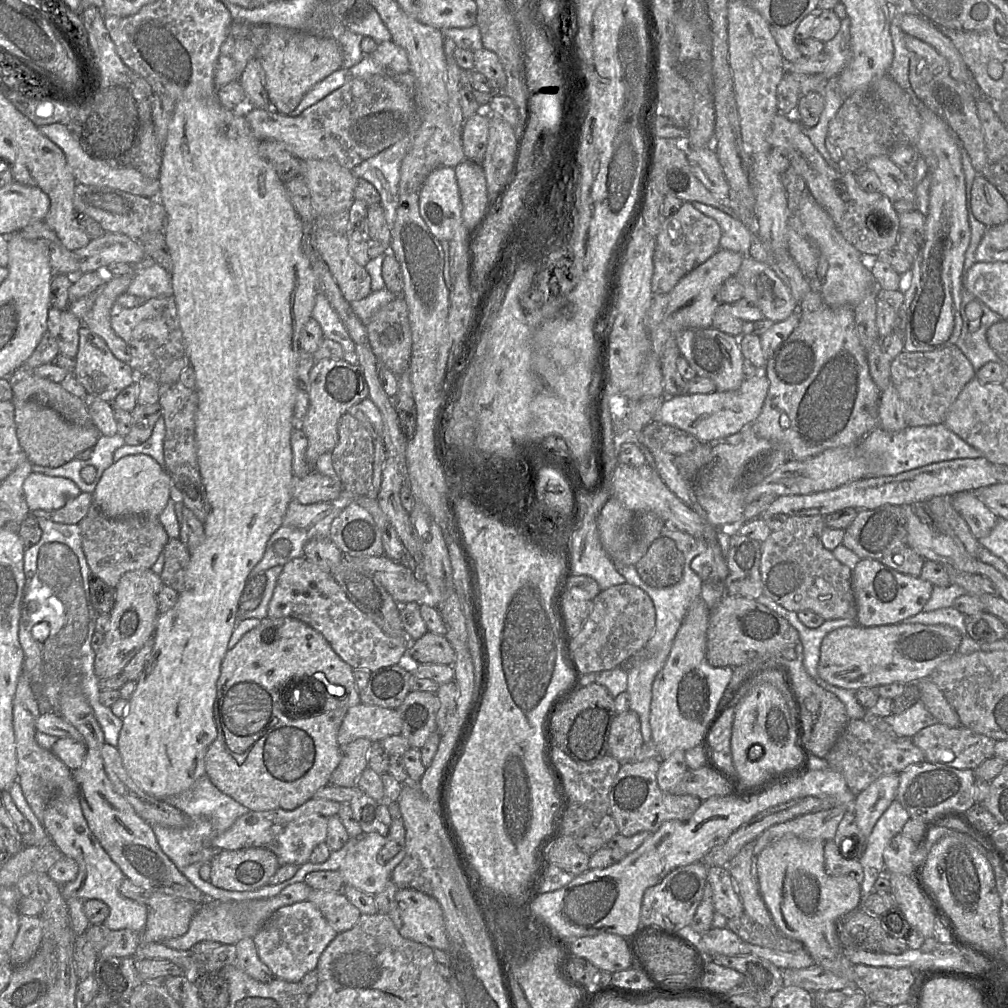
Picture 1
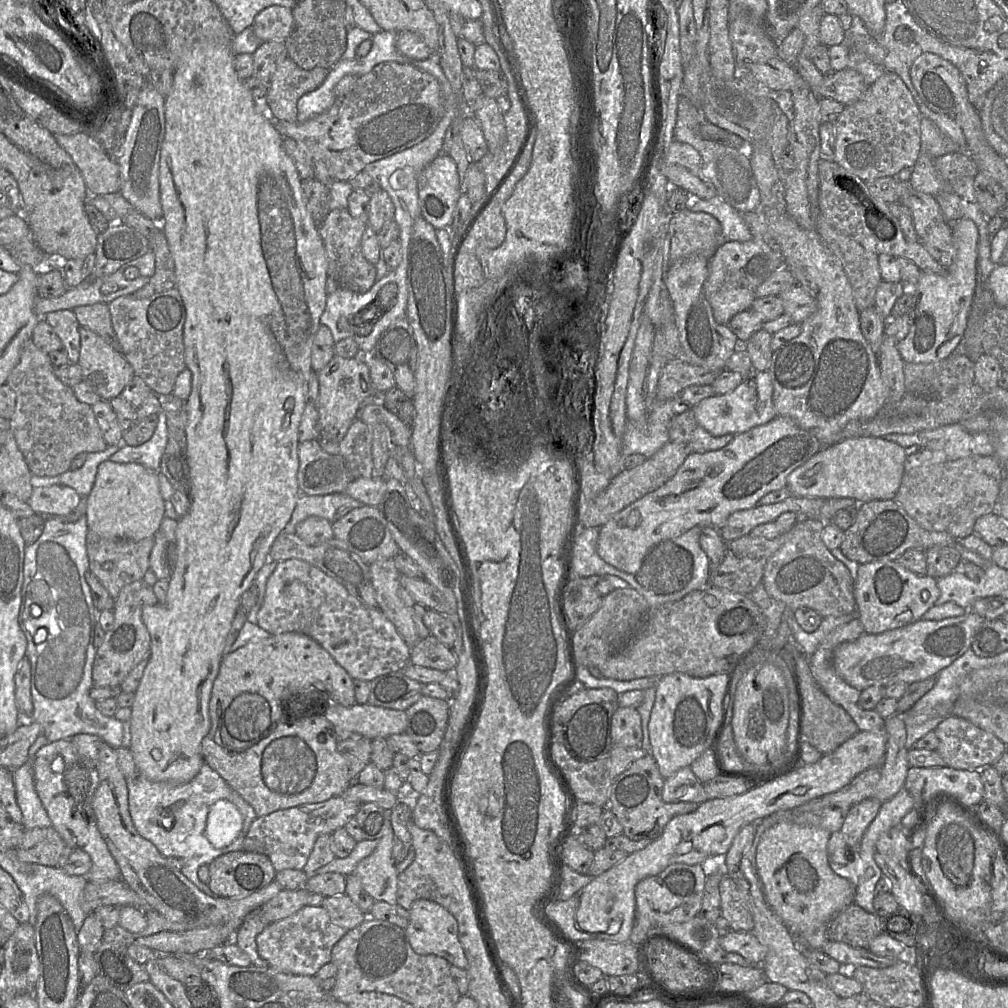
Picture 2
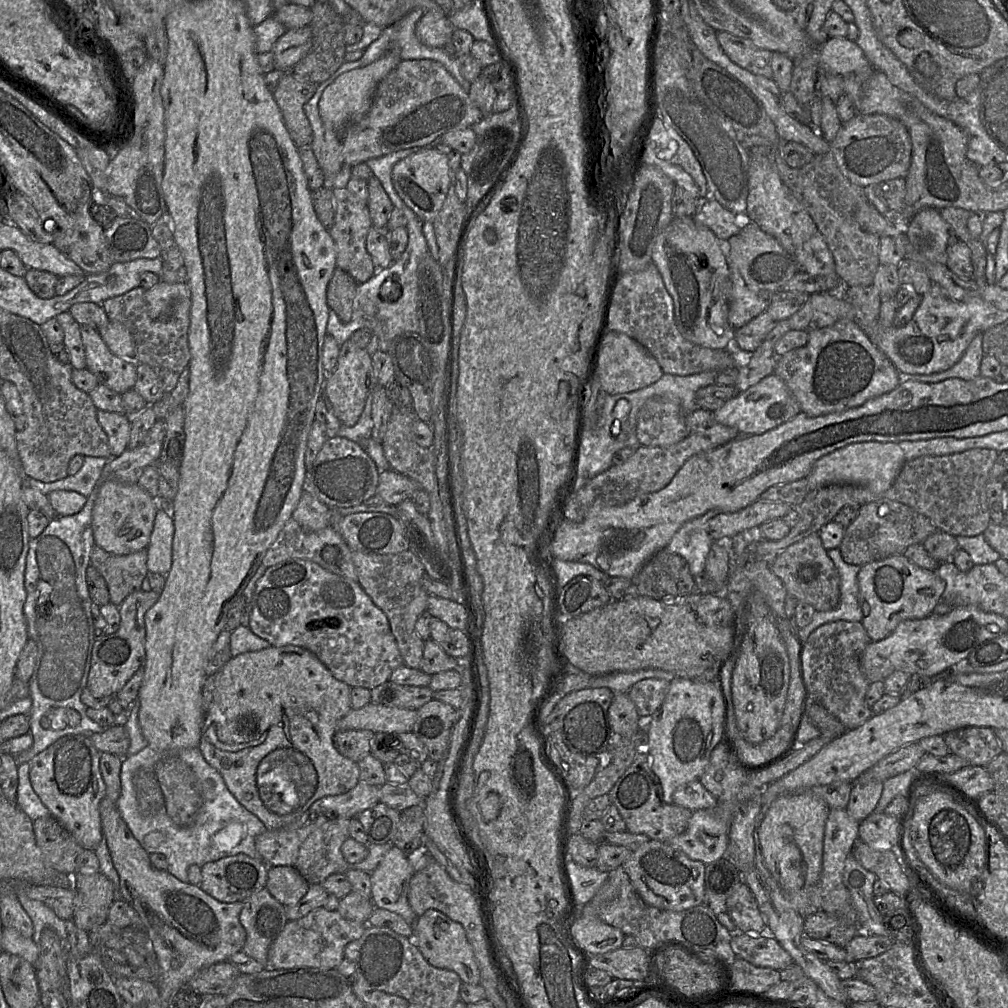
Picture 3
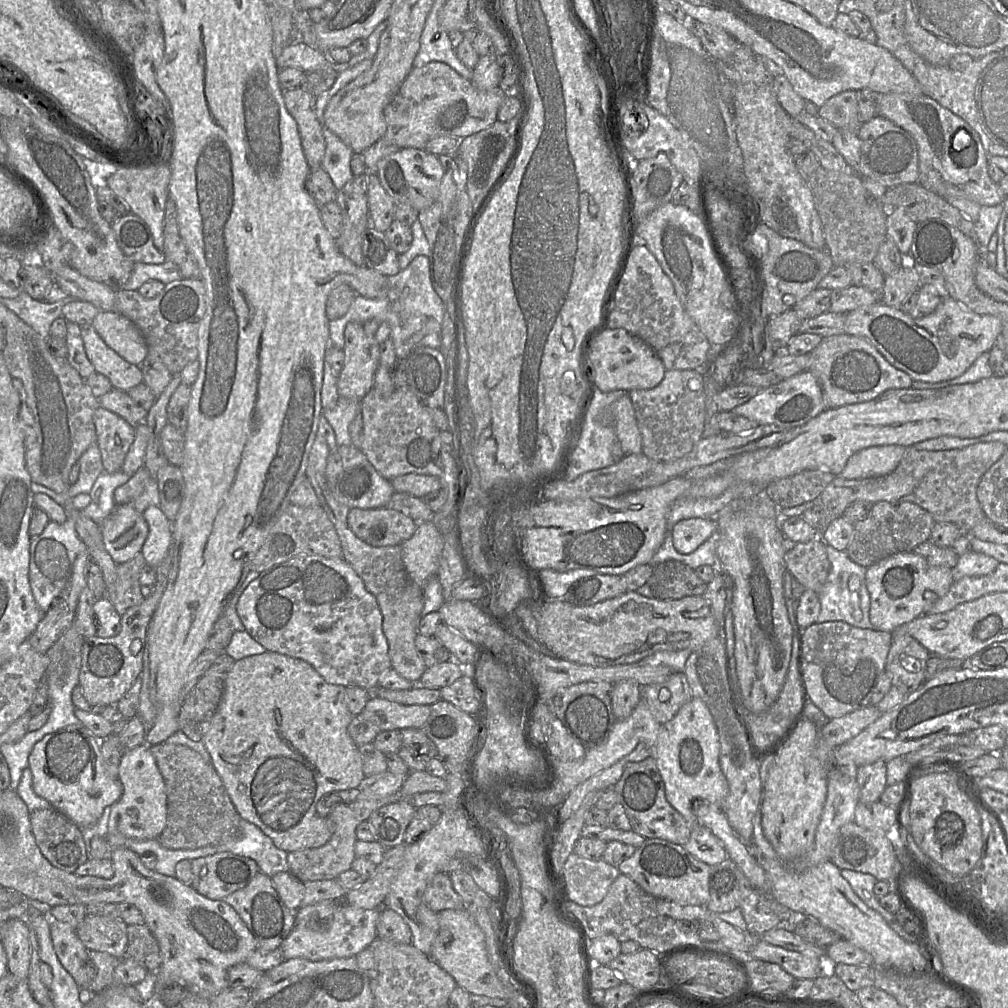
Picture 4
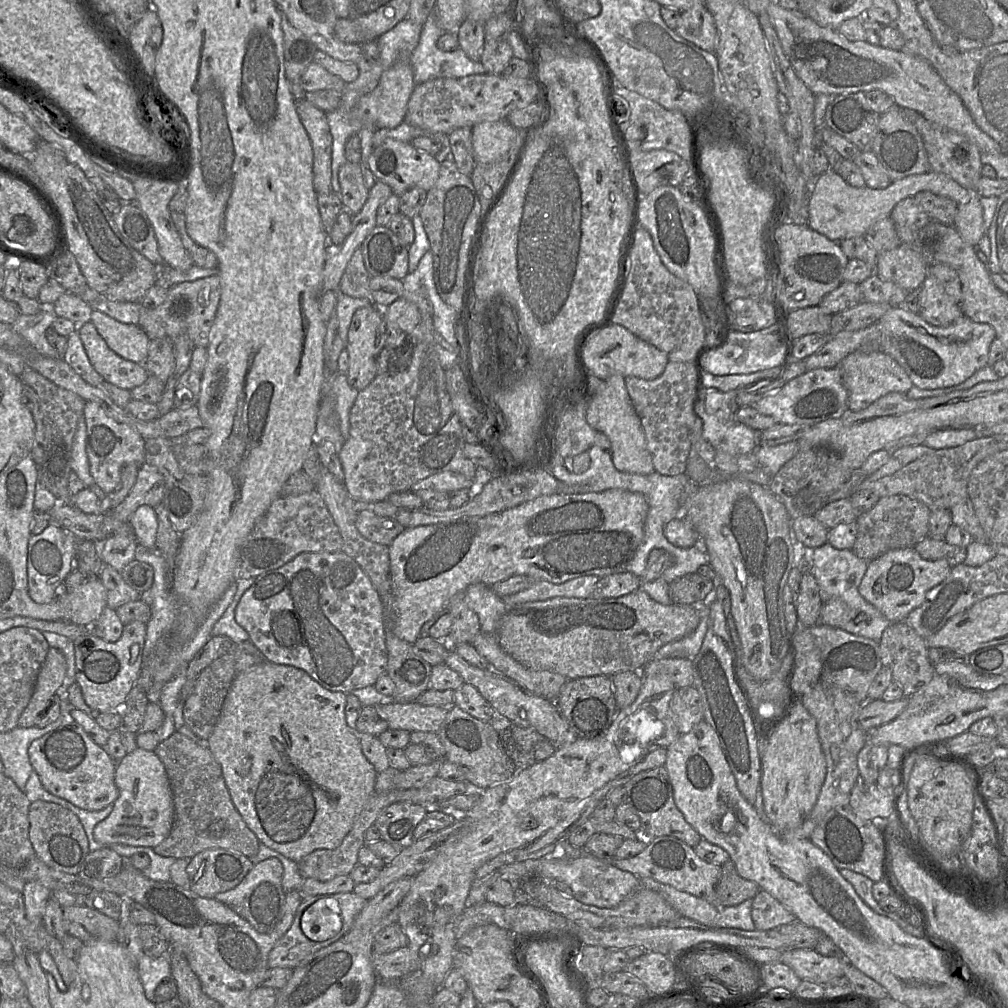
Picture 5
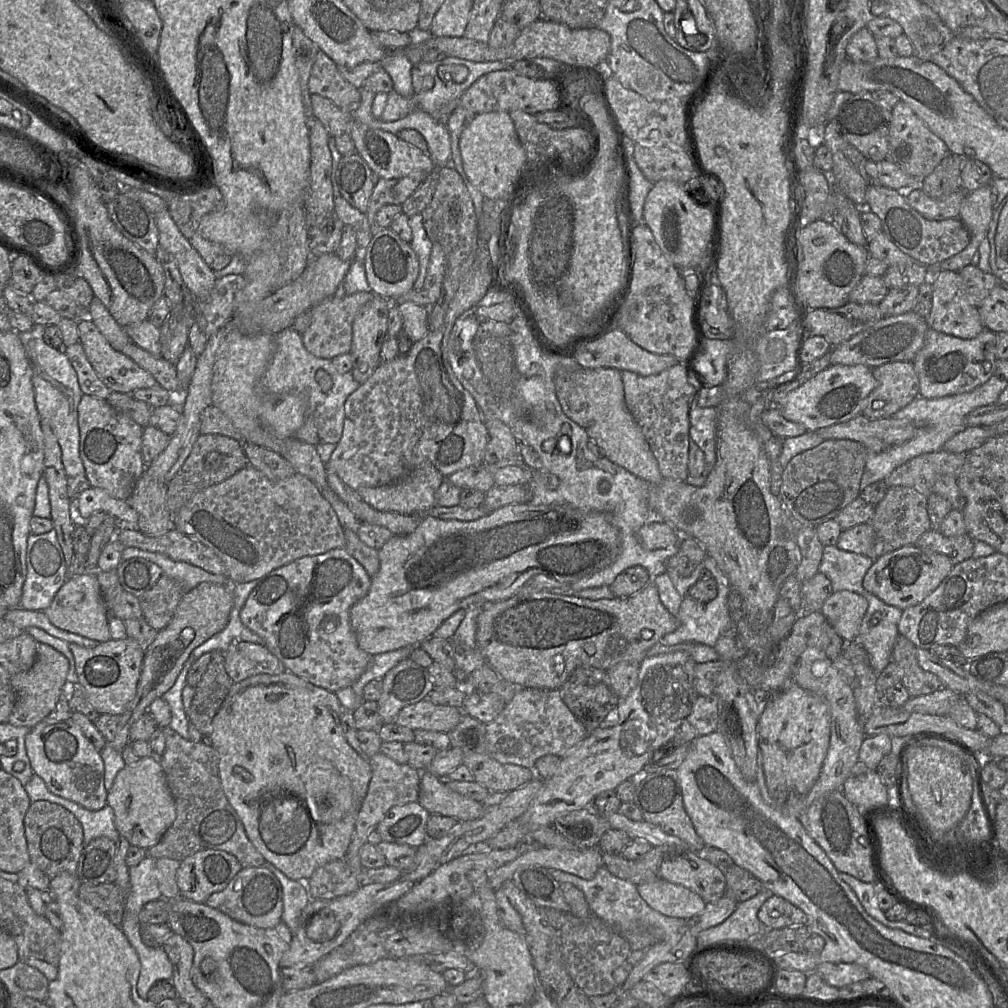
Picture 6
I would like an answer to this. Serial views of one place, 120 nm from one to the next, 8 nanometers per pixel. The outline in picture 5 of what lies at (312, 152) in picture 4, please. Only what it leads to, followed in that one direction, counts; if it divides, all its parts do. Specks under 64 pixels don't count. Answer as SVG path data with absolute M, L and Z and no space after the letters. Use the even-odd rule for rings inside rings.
M305 98L296 101L296 110L312 146L314 189L317 194L330 193L332 136L326 113Z

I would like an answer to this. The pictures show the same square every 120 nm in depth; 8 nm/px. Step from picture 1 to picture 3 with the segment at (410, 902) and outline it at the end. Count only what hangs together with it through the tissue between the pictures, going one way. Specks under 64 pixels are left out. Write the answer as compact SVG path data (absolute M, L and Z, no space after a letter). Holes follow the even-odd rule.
M428 909L418 916L413 926L413 936L408 938L413 938L419 951L431 965L456 972L462 982L480 984L479 967L466 932L460 923L452 920L445 913Z

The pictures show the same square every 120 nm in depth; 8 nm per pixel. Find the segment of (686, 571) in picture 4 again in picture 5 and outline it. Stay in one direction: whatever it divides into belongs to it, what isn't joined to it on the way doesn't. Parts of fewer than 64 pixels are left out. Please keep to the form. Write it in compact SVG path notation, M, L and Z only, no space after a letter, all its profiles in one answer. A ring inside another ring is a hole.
M691 573L669 583L669 595L674 604L692 605L701 602L714 588L712 580Z

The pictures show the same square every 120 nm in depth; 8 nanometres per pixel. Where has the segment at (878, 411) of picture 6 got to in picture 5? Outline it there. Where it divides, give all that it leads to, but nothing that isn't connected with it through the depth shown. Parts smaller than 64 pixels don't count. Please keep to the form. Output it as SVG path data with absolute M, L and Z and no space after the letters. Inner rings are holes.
M883 352L851 353L839 363L837 368L848 391L848 407L852 411L865 409L891 392L906 394L913 386L910 377L899 363Z

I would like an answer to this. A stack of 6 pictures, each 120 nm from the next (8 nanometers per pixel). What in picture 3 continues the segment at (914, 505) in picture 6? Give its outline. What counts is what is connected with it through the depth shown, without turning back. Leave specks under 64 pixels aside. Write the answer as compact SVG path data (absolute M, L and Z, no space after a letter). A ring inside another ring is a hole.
M880 499L859 507L857 517L844 530L838 549L846 563L863 566L902 554L907 547L923 543L937 530L929 518L910 506L889 499Z

